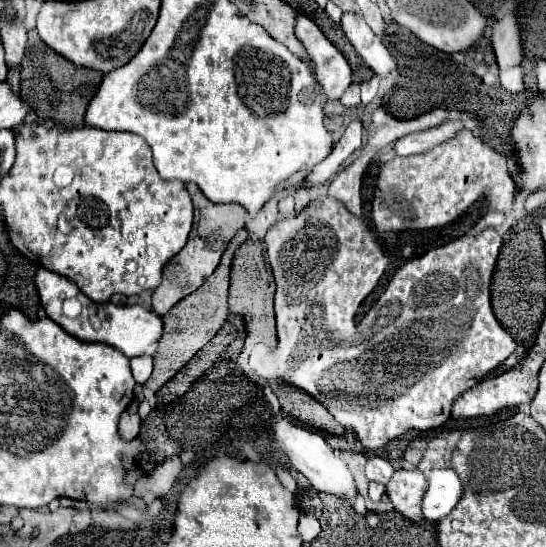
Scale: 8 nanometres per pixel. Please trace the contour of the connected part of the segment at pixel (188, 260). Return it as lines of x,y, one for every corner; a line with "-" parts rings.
186,183
186,189
192,197
192,203
196,205
196,209
200,211
200,219
198,219
198,229
196,229
196,241
188,241
184,245
184,249
180,253
176,253
166,265
164,265
164,275
162,275
162,283
152,291
152,307
156,313
164,315
170,311
170,307
174,307
180,299
184,299
186,295
194,293
218,267
220,257
226,249
226,245
230,243
230,239
236,235
236,231
240,231
246,223
246,215
248,211
242,205
236,203
226,203
226,205
216,205
212,201
208,201
204,197
204,193
196,187
196,183

